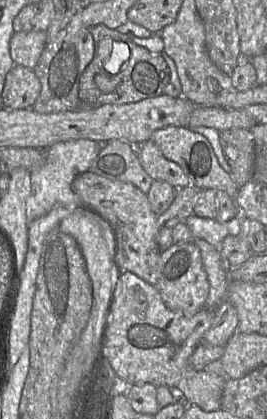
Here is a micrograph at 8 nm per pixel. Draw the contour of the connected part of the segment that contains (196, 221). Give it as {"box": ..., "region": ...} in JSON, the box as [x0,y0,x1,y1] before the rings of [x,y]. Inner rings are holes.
{"box":[184,214,240,251],"region":[[[192,214],[185,219],[184,223],[188,226],[194,239],[202,239],[219,251],[225,237],[240,234],[240,222],[237,221],[222,224],[215,219],[201,218]]]}

